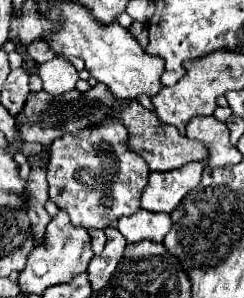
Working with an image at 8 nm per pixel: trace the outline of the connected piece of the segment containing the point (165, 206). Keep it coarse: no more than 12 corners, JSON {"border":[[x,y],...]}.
{"border":[[205,164],[151,172],[141,196],[149,212],[173,212],[199,184]]}

